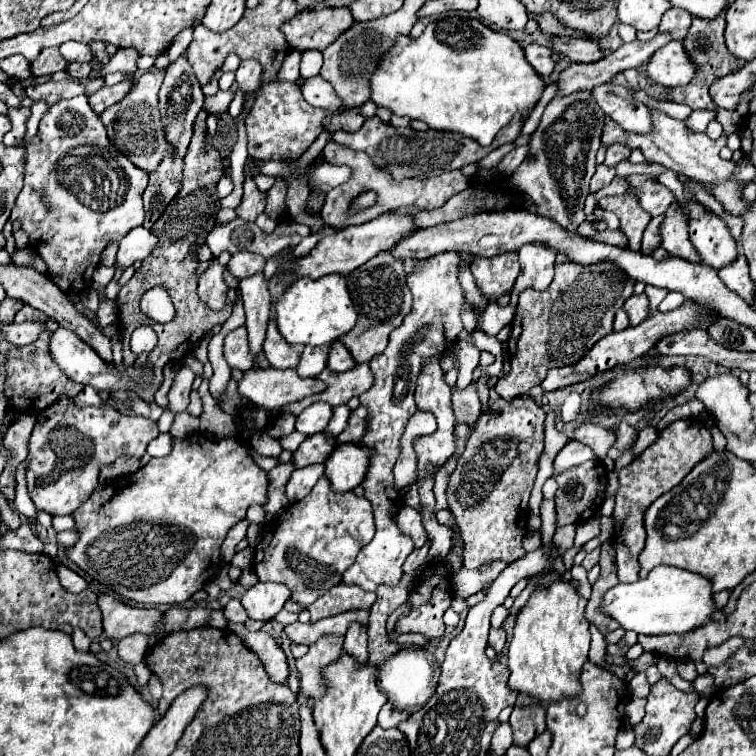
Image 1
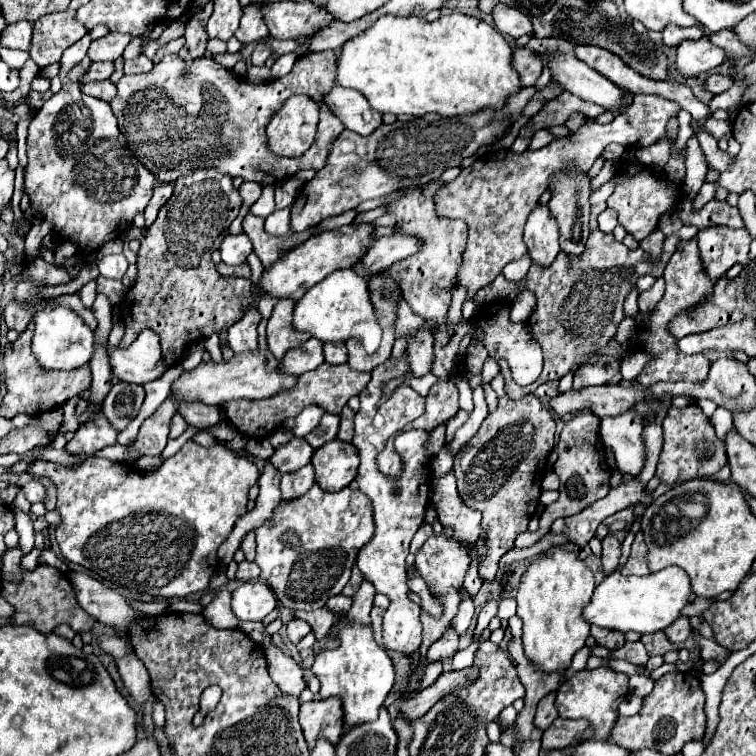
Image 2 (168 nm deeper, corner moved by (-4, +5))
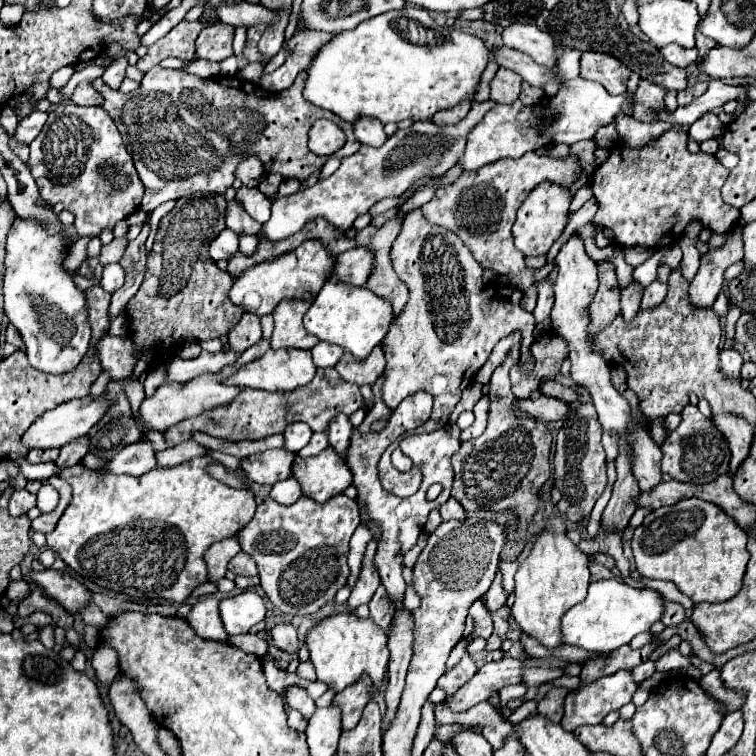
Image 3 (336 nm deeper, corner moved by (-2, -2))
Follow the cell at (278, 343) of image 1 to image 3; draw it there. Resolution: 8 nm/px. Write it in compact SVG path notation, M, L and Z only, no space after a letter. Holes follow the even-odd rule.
M280 302L276 306L274 316L274 334L272 334L272 350L280 348L312 348L320 340L316 336L308 336L302 326L302 316L306 314L310 302Z

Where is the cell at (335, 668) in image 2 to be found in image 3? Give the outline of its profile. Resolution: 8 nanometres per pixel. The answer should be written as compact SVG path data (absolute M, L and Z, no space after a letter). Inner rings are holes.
M334 614L330 618L324 618L306 634L306 644L310 648L310 660L314 662L318 680L328 684L330 690L340 692L346 686L358 682L364 674L368 674L372 680L372 698L376 698L376 694L384 688L388 662L386 632L380 630L370 618L358 620L350 614Z

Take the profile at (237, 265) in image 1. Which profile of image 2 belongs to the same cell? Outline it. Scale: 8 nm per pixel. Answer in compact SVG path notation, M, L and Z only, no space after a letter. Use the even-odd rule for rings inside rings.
M228 233L218 251L226 265L240 265L246 261L248 253L252 251L252 243L244 233L240 233L240 235Z

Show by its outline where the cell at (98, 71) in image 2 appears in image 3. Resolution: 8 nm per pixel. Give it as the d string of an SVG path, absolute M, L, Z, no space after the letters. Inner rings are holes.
M118 58L112 66L108 66L108 70L102 74L102 80L110 86L110 88L120 88L120 82L124 80L124 72L126 72L126 58Z

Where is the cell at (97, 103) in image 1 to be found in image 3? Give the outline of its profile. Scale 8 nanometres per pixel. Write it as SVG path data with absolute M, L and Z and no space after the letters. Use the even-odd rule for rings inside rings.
M80 82L72 94L72 102L78 106L102 106L104 98L88 82Z

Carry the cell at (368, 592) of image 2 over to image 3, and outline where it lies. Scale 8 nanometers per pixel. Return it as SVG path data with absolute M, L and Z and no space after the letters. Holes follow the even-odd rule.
M370 542L368 544L368 550L366 550L366 556L364 556L364 566L362 566L360 578L358 578L356 588L352 590L352 594L348 598L348 606L350 608L358 608L360 604L368 604L370 598L374 596L376 588L380 586L380 578L376 574L374 564L372 564L374 552L376 552L376 542Z

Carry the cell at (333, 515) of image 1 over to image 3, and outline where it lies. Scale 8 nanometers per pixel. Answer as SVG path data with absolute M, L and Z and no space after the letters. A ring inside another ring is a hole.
M344 494L324 504L300 496L292 506L282 506L266 498L240 532L240 544L242 550L256 560L260 586L268 600L288 616L310 616L328 604L346 584L350 574L348 544L358 526L358 506Z

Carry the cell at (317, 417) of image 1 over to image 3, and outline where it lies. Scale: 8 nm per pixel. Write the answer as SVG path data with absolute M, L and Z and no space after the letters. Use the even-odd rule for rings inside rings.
M294 422L294 424L288 424L288 426L286 426L284 436L286 436L284 448L292 450L292 452L298 452L298 450L302 450L302 448L310 442L312 430L310 430L310 426L304 424L304 422Z

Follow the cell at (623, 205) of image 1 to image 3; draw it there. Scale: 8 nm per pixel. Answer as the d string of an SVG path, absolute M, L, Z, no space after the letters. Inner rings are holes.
M676 128L664 132L660 138L652 140L640 150L614 148L608 162L600 164L600 168L592 176L592 190L598 200L598 212L592 224L610 228L620 246L642 246L642 248L664 248L678 242L686 224L692 222L694 218L700 220L706 228L722 234L730 230L740 216L740 212L728 206L720 196L720 188L728 172L730 170L724 168L716 156L704 152L690 154L686 150L686 134Z

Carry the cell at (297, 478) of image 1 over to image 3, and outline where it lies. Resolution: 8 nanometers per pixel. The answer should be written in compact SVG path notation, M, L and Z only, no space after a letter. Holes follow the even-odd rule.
M296 478L276 482L270 492L270 498L274 498L278 504L286 504L286 506L294 504L300 496L302 496L302 486Z

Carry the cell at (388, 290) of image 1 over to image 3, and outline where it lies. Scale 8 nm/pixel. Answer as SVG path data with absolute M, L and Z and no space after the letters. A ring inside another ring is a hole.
M378 344L372 354L364 360L354 360L352 354L344 352L344 356L340 358L340 362L334 366L338 370L338 374L346 380L346 382L352 382L352 384L374 384L376 378L384 372L384 366L386 366L386 360L384 360L384 350L382 346Z

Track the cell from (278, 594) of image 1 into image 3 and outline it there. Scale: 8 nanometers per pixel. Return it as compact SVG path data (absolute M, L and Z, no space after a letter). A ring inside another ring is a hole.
M246 590L220 600L220 616L228 634L246 634L254 624L266 618L266 604L260 594Z

